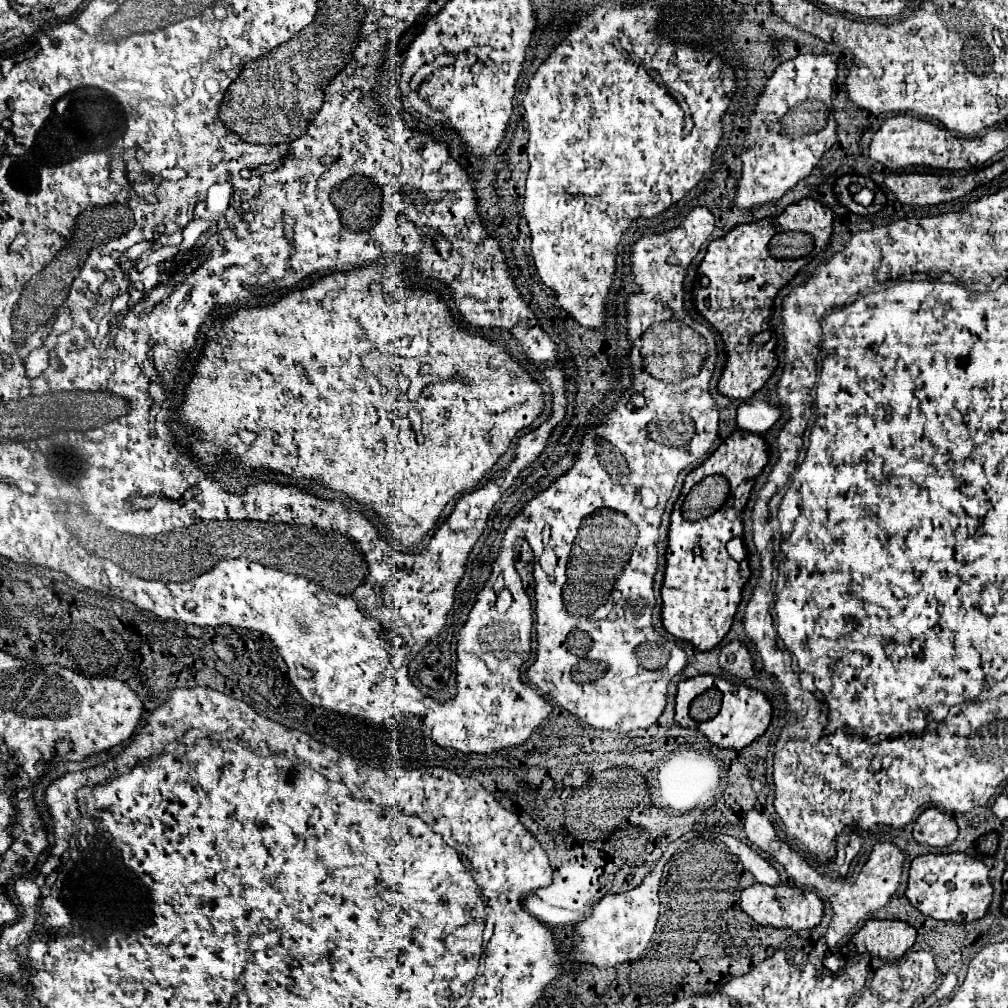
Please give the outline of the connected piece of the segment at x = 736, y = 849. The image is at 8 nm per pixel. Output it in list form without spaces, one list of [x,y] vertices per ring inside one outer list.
[[[724,836],[724,844],[740,858],[740,862],[752,872],[756,882],[775,886],[780,883],[778,871],[772,863],[763,858],[758,852],[752,850],[748,844],[734,838],[734,836]]]

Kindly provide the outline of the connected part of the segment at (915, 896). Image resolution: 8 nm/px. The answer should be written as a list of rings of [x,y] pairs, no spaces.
[[[964,852],[922,854],[912,860],[906,898],[922,914],[936,920],[972,922],[986,916],[986,910],[992,904],[992,892],[994,888],[988,880],[988,868],[980,860]]]

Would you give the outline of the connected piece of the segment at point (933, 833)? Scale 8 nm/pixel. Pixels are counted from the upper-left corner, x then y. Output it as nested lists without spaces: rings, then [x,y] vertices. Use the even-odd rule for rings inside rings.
[[[926,808],[914,822],[914,838],[920,844],[928,844],[928,846],[948,846],[956,840],[958,836],[958,826],[954,822],[954,818],[946,816],[942,810],[938,808]]]

